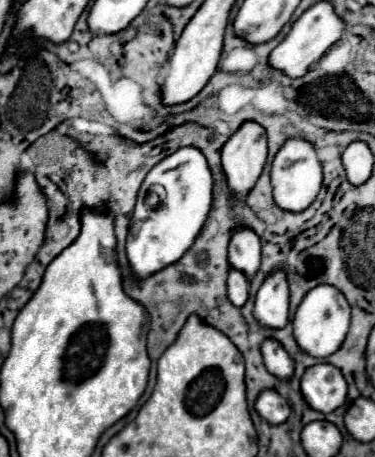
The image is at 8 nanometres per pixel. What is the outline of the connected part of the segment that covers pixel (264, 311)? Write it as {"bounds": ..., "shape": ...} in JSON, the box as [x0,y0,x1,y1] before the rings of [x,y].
{"bounds":[253,271,289,329],"shape":[[[283,271],[271,273],[261,285],[253,317],[259,325],[267,329],[283,329],[289,321],[289,289],[287,281],[283,281]]]}

